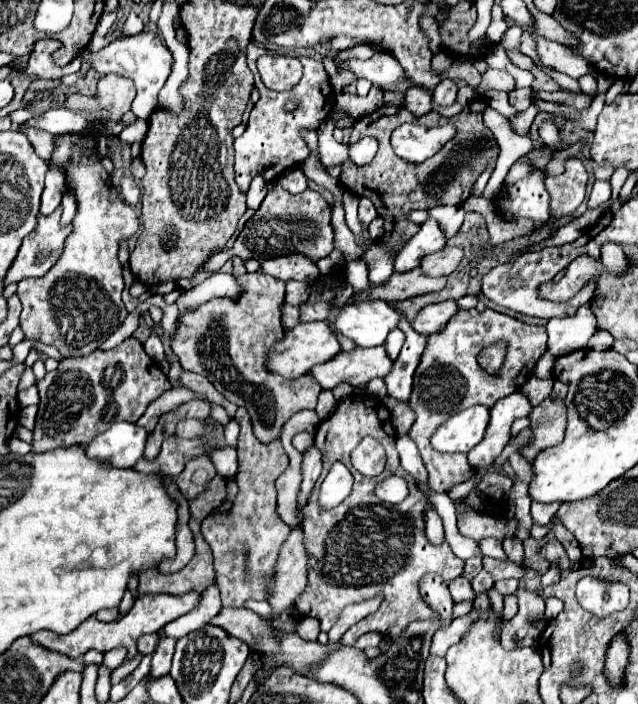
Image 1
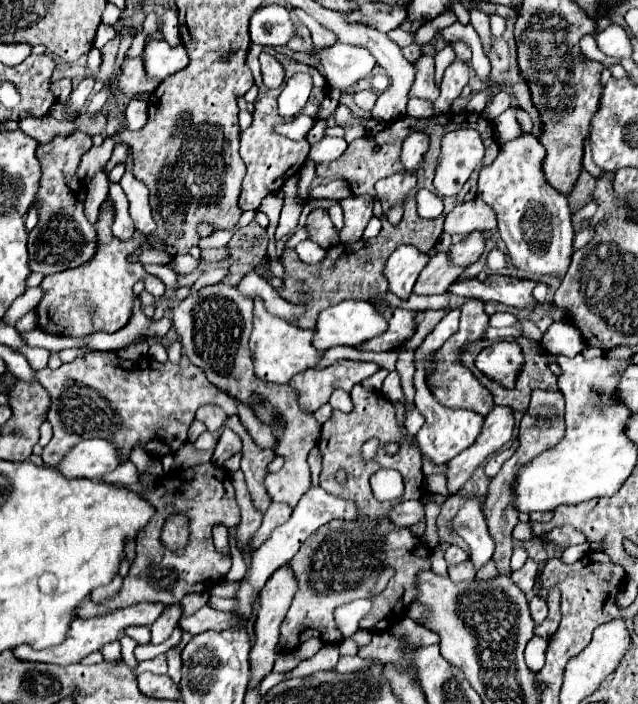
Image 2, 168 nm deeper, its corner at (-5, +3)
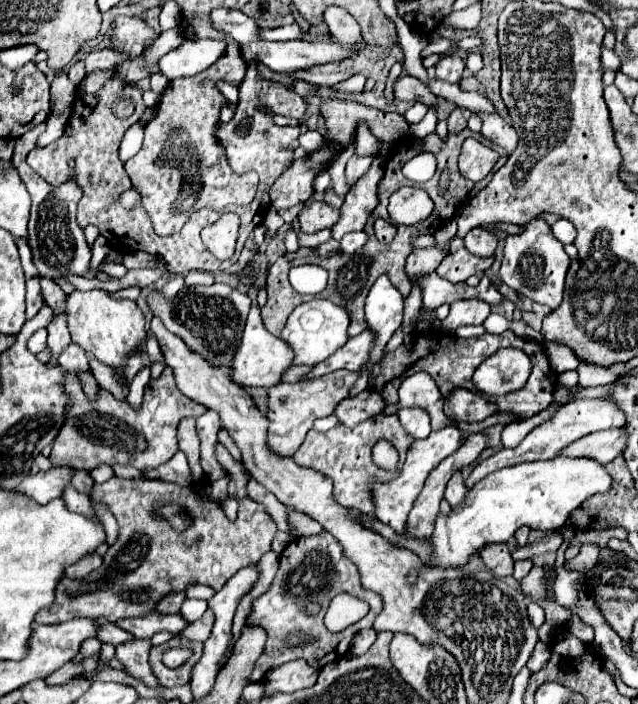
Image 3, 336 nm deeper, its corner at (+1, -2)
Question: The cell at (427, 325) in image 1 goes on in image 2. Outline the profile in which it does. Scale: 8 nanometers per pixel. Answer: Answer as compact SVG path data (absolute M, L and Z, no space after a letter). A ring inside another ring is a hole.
M392 308L388 316L388 330L380 334L380 338L370 338L368 342L362 342L362 346L356 346L358 350L372 350L372 352L390 352L396 350L402 342L406 342L416 326L414 322L420 320L422 314L404 310L404 308Z

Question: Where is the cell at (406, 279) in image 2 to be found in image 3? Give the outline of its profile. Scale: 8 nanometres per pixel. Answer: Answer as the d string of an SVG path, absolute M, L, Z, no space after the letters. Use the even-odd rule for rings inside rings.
M386 273L380 275L366 297L366 321L368 321L368 329L374 329L376 333L376 345L368 365L360 369L360 379L354 391L350 391L350 395L358 395L368 387L368 369L382 357L382 349L386 341L402 325L402 309L404 309L402 293L392 285Z

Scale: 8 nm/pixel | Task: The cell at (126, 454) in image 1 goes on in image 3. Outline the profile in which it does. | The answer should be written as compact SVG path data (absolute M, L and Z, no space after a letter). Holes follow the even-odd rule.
M70 465L52 467L48 471L38 471L36 475L26 477L16 487L16 491L20 491L20 493L36 499L40 505L44 505L56 497L62 497L64 489L70 485L74 473L76 473L76 469Z

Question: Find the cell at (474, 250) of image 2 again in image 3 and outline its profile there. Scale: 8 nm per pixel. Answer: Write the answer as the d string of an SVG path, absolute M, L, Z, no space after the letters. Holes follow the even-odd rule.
M474 227L466 233L464 247L476 257L490 257L496 249L496 237L486 227Z

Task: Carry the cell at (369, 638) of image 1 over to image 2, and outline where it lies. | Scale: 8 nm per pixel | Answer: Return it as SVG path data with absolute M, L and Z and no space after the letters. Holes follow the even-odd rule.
M326 644L311 658L302 661L297 667L290 671L286 680L308 676L322 670L332 670L339 660L339 647Z

